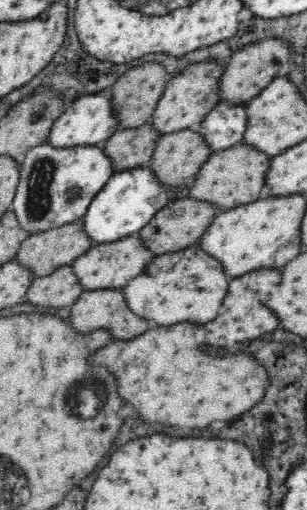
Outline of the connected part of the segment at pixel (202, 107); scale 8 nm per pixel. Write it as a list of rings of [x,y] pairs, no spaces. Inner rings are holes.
[[[207,58],[185,66],[179,74],[172,76],[166,84],[163,96],[159,99],[151,122],[161,134],[169,134],[185,128],[194,128],[203,122],[220,98],[220,80],[226,66],[219,65],[216,61]]]

